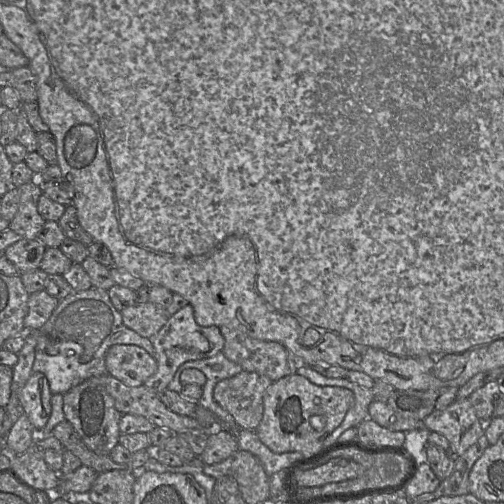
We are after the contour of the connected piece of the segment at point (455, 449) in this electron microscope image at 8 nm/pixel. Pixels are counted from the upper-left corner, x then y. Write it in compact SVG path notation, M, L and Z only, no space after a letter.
M455 399L442 410L428 415L423 426L442 434L450 443L451 456L463 454L484 435L485 423L480 420L469 399Z

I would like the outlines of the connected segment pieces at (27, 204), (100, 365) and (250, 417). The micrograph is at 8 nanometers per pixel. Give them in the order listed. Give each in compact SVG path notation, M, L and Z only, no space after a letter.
M36 179L18 187L19 208L10 221L9 228L22 239L36 239L45 224L38 211L38 201L43 185Z
M91 287L81 292L72 292L62 300L53 311L48 321L38 331L27 331L36 333L36 350L35 360L33 363L33 372L41 372L48 380L51 397L51 415L45 427L41 431L40 436L51 436L52 431L59 423L65 421L63 412L63 394L79 385L90 377L108 374L106 372L105 358L108 349L118 344L136 345L146 350L154 357L155 350L152 339L140 336L133 330L127 328L123 324L121 312L119 312L112 304L108 290Z
M242 370L233 377L219 381L214 387L213 398L222 409L233 417L240 429L255 431L263 417L264 393L272 383L273 381L266 376Z

